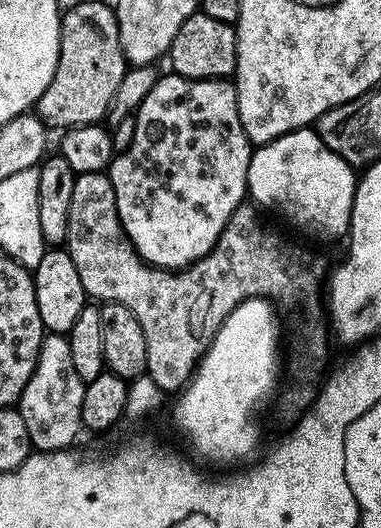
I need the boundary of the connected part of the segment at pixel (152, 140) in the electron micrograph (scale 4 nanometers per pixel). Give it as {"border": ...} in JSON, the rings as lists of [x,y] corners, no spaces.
{"border":[[[163,73],[153,85],[153,89],[149,89],[149,93],[145,93],[145,97],[139,102],[139,110],[134,112],[133,116],[136,121],[133,139],[127,149],[118,152],[112,158],[109,168],[119,220],[129,237],[129,241],[135,247],[136,253],[146,263],[150,263],[152,267],[162,267],[165,271],[182,271],[183,268],[196,263],[198,259],[206,257],[215,248],[229,217],[244,202],[247,195],[247,174],[249,173],[253,144],[247,138],[245,129],[241,125],[235,85],[234,82],[227,79],[186,79],[174,73]]]}

